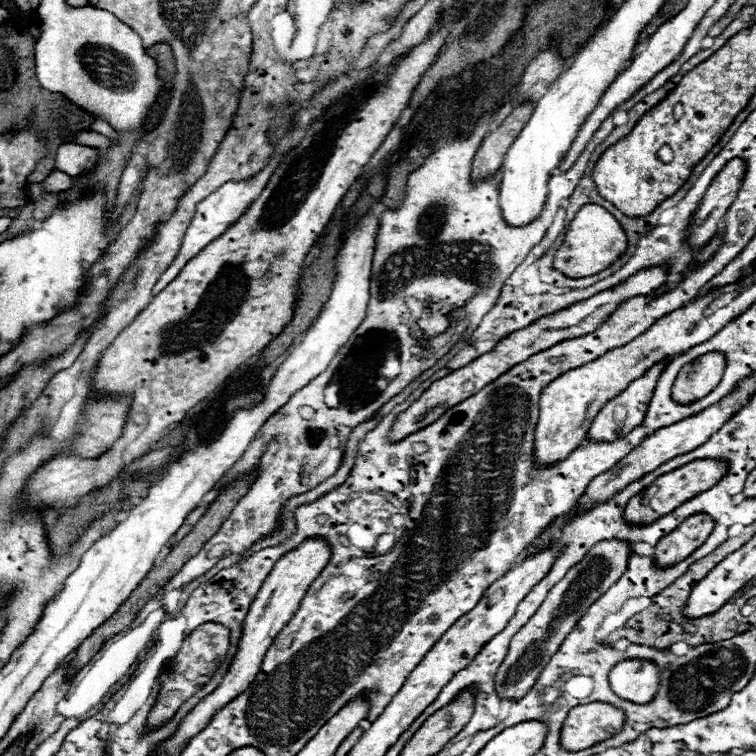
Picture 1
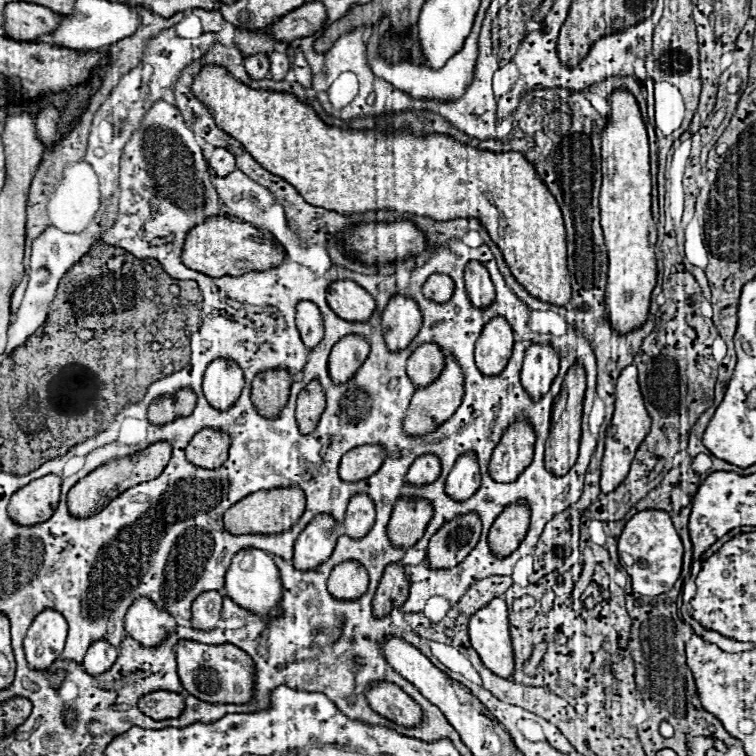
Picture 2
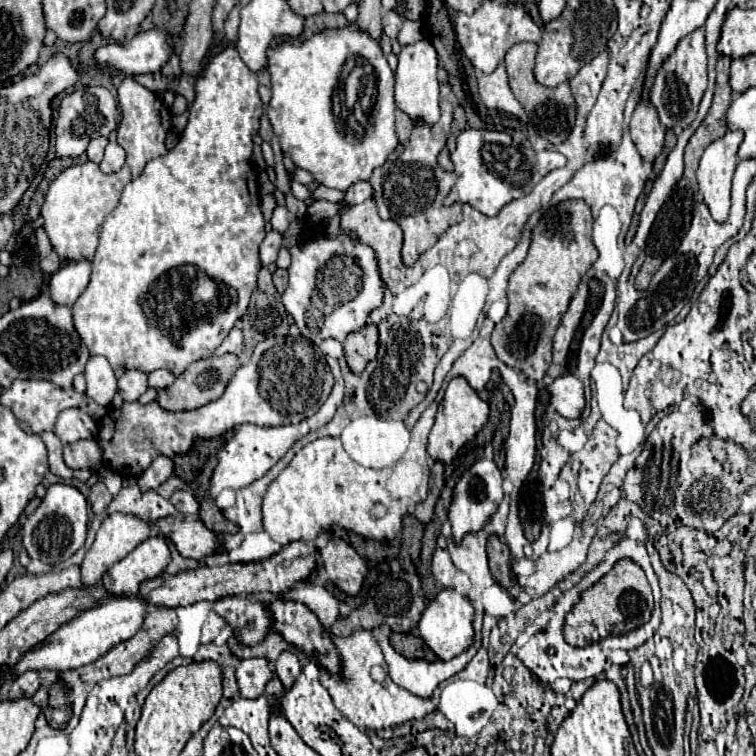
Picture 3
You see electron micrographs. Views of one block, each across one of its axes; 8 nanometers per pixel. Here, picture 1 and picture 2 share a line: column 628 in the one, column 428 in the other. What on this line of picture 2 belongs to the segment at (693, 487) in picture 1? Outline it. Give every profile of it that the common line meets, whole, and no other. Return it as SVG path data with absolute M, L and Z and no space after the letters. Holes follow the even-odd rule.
M400 498L394 504L390 522L388 522L388 538L398 548L410 548L424 536L424 528L432 518L434 510L428 500L416 498Z

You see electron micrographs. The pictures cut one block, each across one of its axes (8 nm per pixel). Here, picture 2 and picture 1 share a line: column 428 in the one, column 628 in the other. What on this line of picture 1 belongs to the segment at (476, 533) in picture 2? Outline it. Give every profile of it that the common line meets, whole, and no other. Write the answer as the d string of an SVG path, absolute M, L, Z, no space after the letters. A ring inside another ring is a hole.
M602 540L598 542L582 562L578 562L570 572L548 592L540 610L528 620L528 624L510 640L508 654L500 664L494 676L494 688L498 698L520 700L534 686L538 674L546 668L550 658L558 652L560 644L568 636L568 632L576 626L576 622L584 616L584 612L594 604L598 596L602 596L628 568L628 560L632 556L632 546L620 540Z

